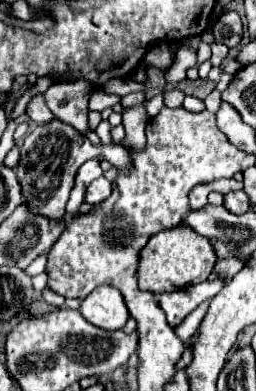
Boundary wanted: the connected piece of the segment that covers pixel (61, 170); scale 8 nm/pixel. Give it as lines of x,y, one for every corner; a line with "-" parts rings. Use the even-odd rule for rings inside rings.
50,121
44,125
38,125
34,131
30,131
20,147
20,163
16,169
16,177
22,187
24,203
28,205
28,211
42,215
46,219
60,221
66,213
66,201
70,195
70,189
74,187
74,175
78,167
88,159
106,159
119,169
130,167
130,155
126,155
121,144
92,145
80,131
70,127
64,121

